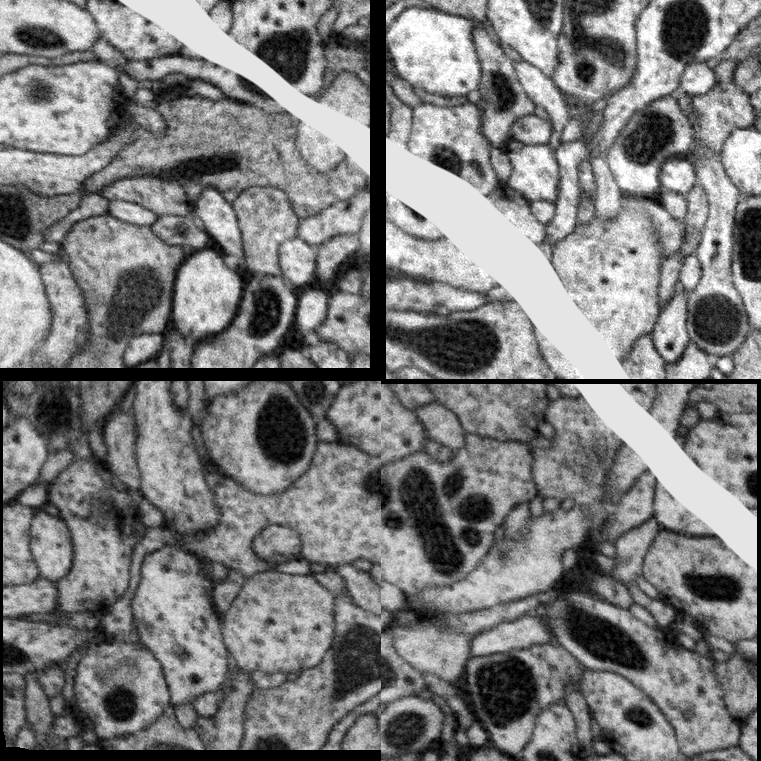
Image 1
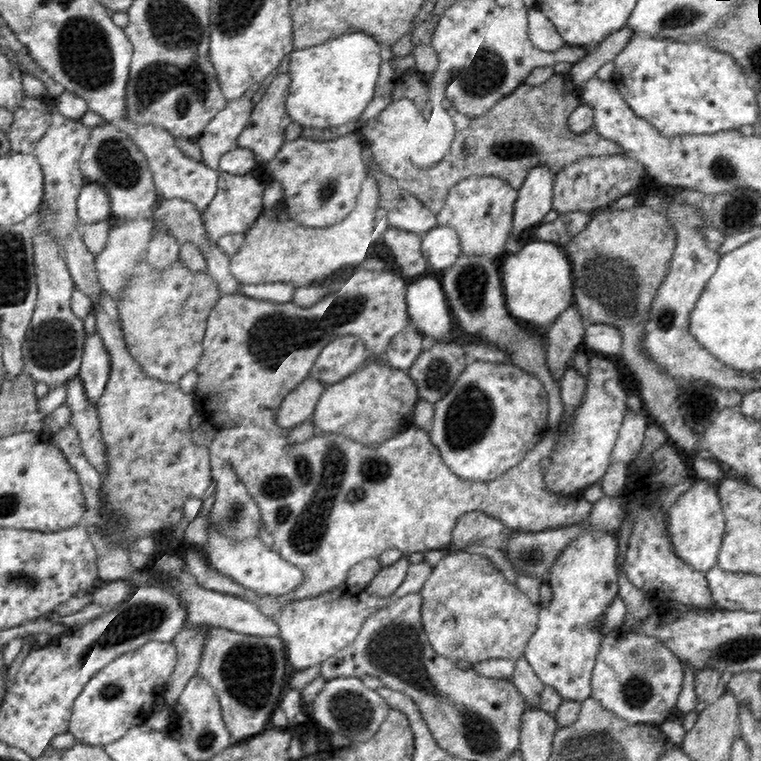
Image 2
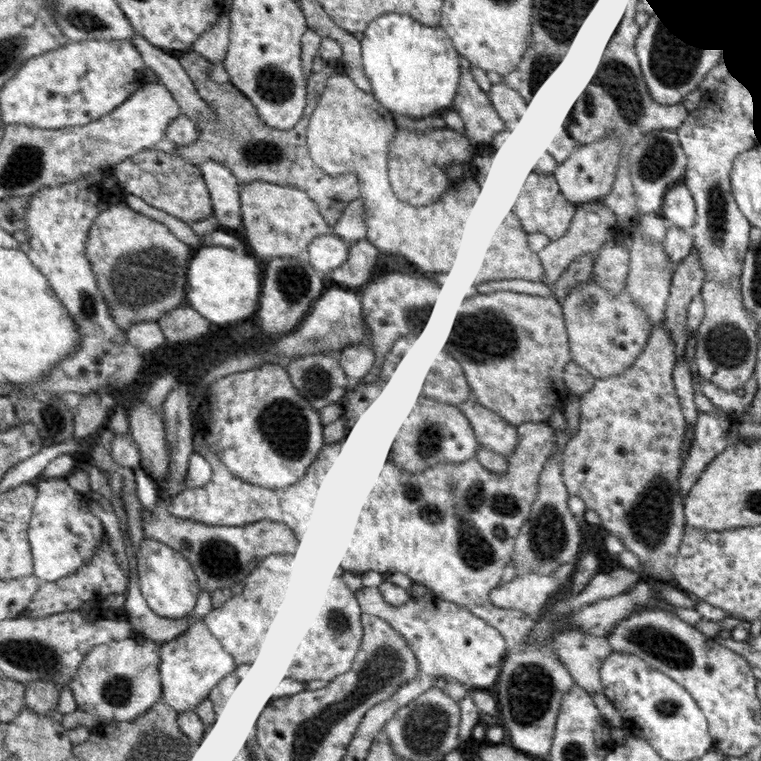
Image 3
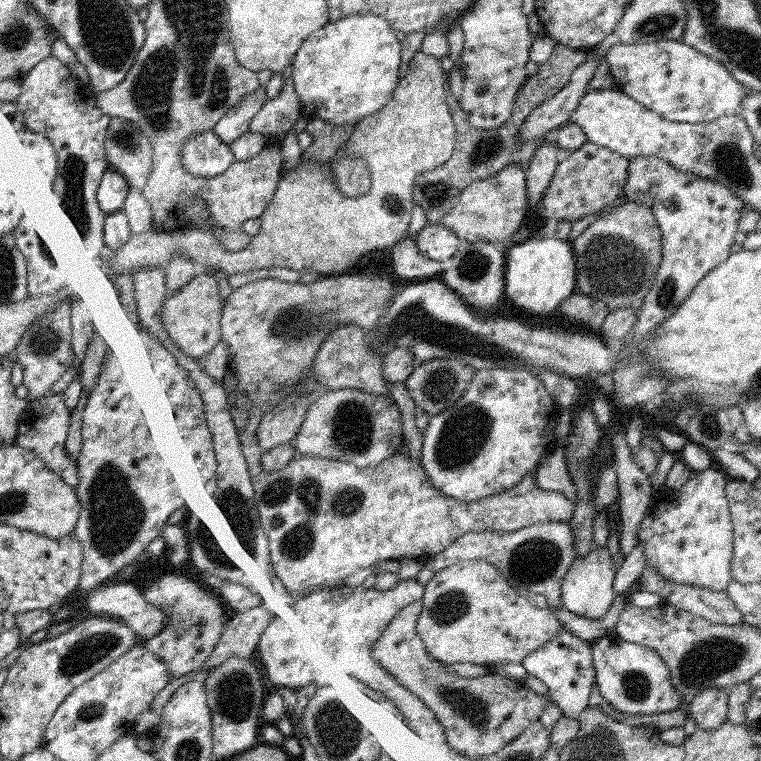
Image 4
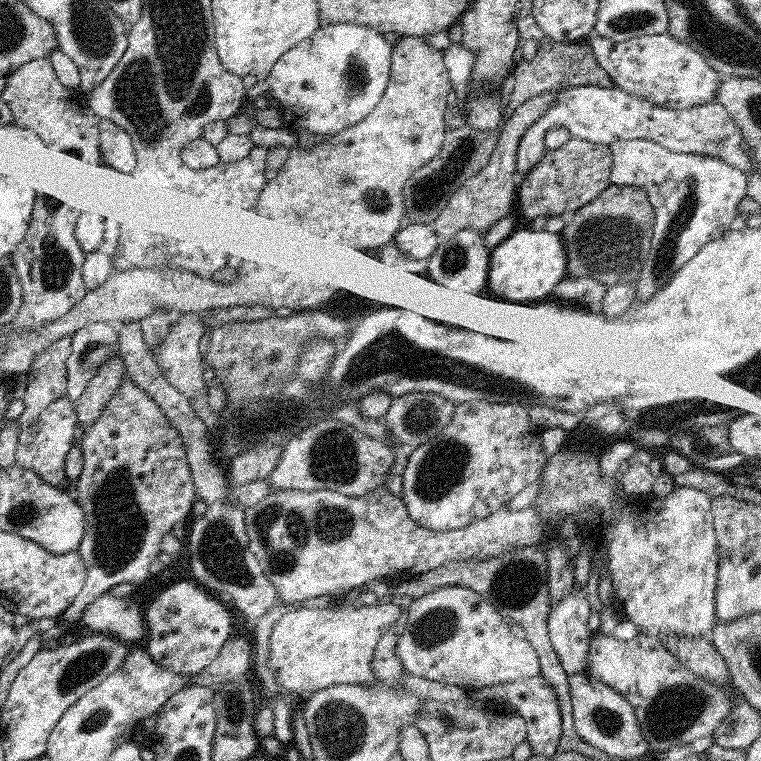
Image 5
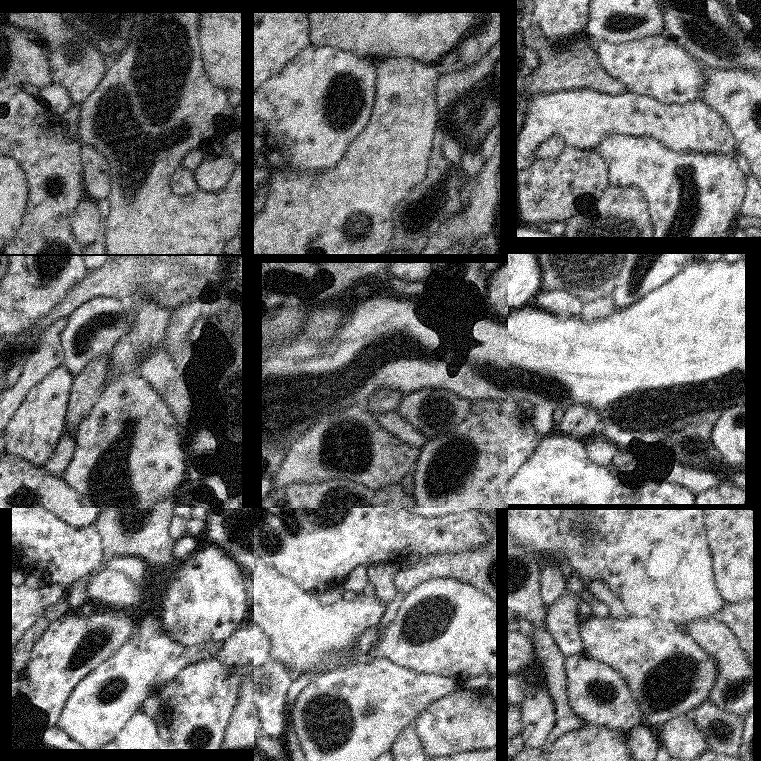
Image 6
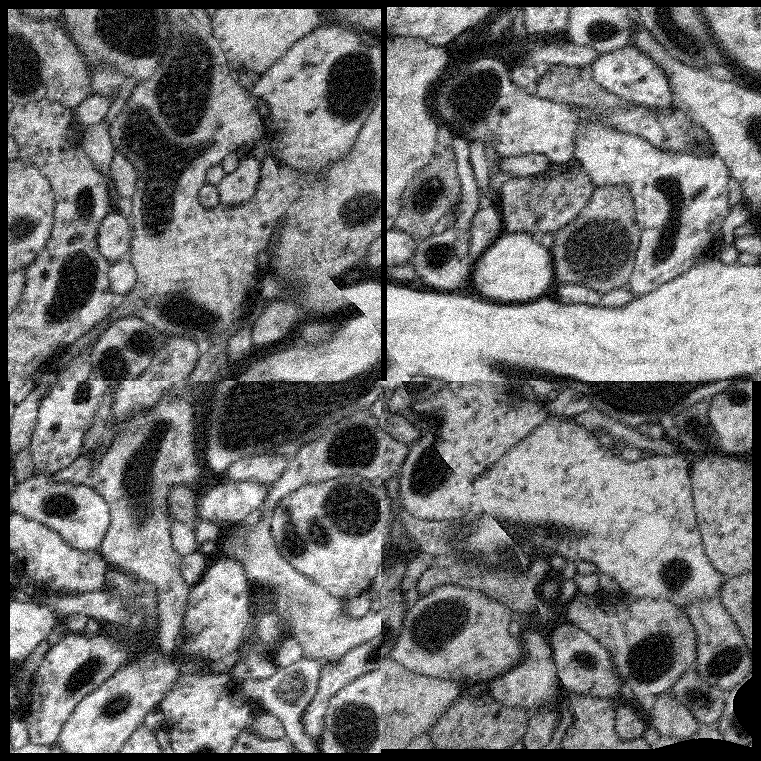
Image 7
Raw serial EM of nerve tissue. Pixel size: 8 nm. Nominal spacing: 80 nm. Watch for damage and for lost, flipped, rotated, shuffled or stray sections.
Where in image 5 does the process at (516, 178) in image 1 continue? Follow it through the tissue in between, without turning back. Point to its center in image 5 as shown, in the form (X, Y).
(171, 85)

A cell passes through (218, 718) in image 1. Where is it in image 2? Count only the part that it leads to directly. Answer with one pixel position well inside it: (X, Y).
(539, 726)

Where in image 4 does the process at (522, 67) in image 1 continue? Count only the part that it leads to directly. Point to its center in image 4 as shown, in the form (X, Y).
(238, 123)

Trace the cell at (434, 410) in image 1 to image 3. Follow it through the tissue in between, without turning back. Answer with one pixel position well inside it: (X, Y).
(494, 434)

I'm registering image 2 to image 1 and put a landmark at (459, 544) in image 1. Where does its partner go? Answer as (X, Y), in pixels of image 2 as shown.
(296, 522)

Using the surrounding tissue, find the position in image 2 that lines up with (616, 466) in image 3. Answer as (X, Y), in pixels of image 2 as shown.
(154, 468)

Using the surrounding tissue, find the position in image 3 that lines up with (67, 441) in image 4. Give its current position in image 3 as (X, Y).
(699, 442)

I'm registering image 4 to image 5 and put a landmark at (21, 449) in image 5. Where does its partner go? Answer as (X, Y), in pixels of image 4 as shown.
(16, 435)

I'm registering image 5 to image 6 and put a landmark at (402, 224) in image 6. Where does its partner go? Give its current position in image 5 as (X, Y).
(414, 198)

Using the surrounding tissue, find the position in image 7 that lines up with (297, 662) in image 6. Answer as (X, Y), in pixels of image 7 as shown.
(326, 669)

